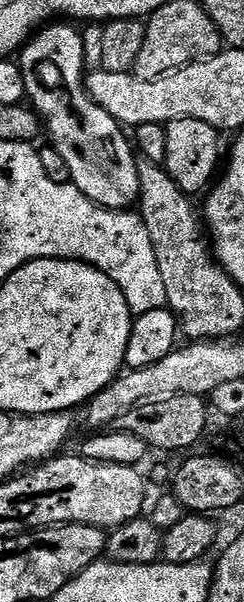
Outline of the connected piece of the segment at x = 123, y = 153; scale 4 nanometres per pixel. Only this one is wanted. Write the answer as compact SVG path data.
M65 21L50 22L42 26L21 48L19 62L25 82L25 93L28 102L37 113L38 120L44 121L44 130L45 127L49 130L48 142L61 154L63 161L67 161L69 178L73 186L101 207L107 207L111 211L123 211L132 208L141 198L137 172L139 159L135 154L134 144L123 130L122 124L116 123L111 113L104 111L85 90L87 68L83 53L83 34L73 27L76 26Z

